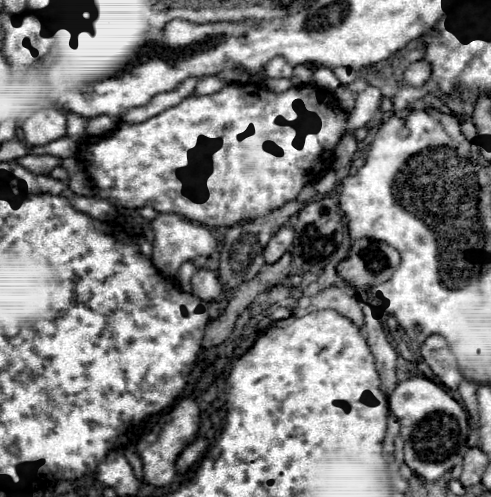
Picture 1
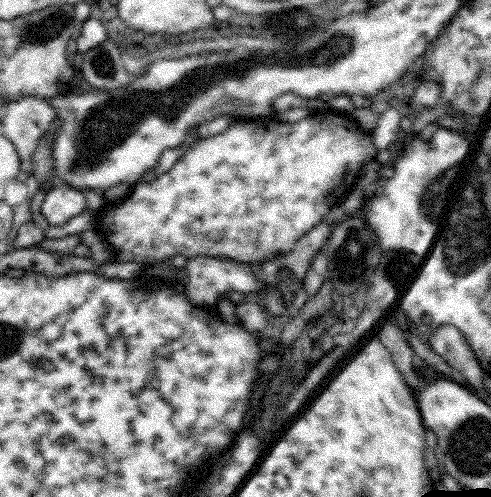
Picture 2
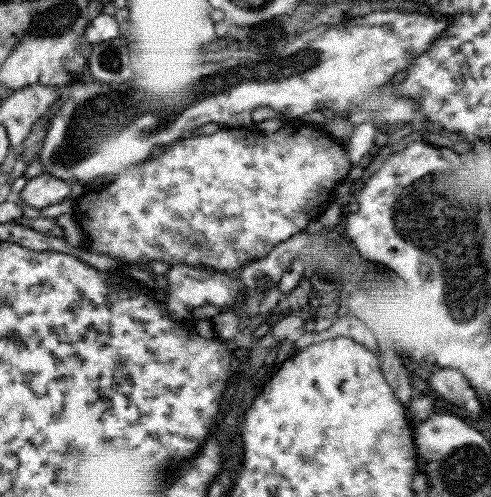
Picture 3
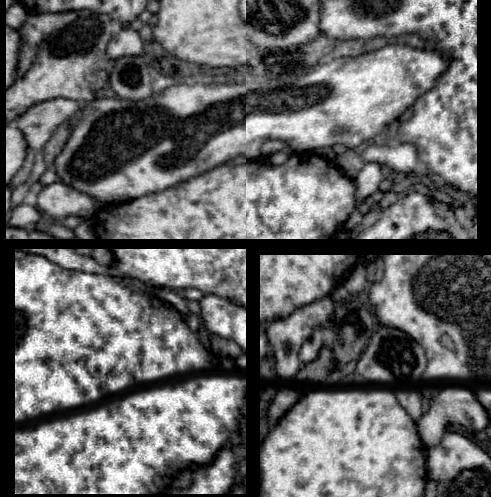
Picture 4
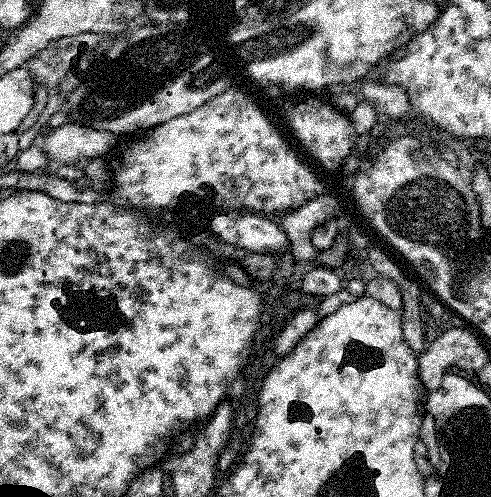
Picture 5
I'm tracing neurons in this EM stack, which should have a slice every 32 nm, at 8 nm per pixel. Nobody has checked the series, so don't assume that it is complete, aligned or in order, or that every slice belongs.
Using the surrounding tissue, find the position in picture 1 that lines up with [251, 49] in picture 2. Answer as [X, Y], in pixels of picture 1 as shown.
[254, 15]

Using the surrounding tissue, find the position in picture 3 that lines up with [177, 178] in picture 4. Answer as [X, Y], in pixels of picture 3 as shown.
[155, 147]

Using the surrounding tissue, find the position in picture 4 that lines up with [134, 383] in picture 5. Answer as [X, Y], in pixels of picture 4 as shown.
[135, 419]

